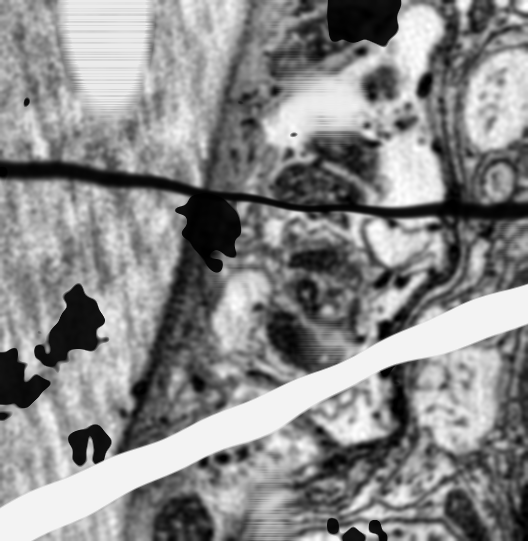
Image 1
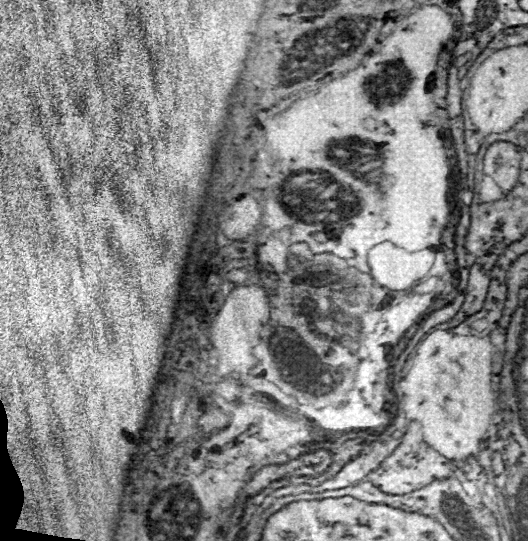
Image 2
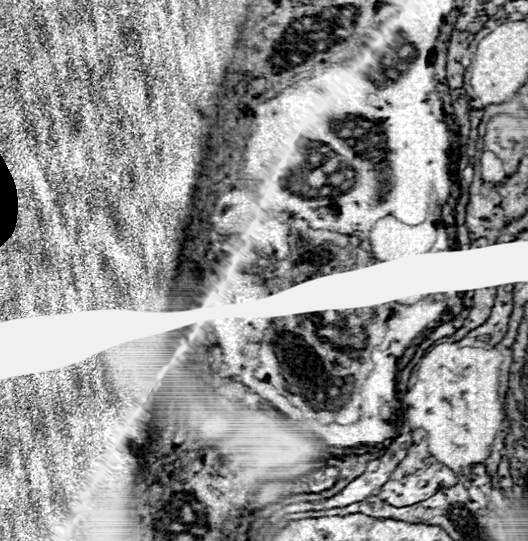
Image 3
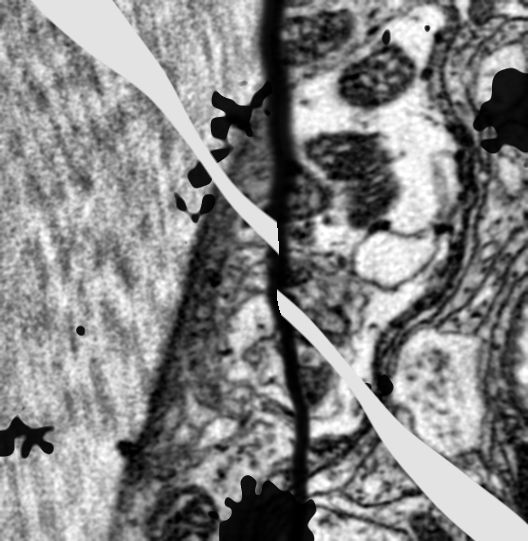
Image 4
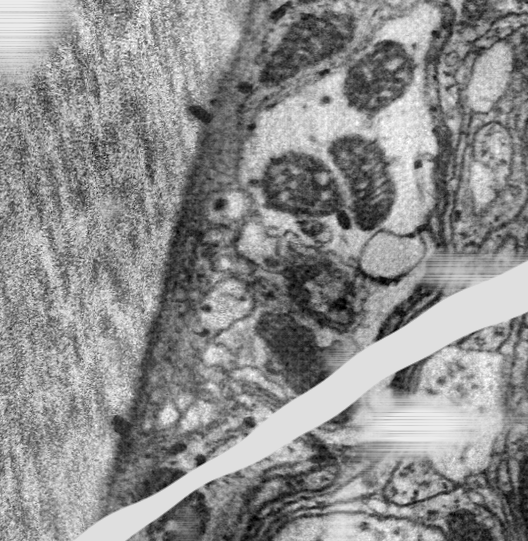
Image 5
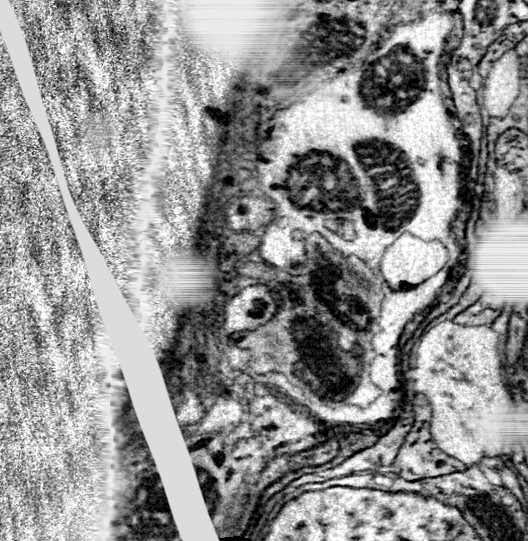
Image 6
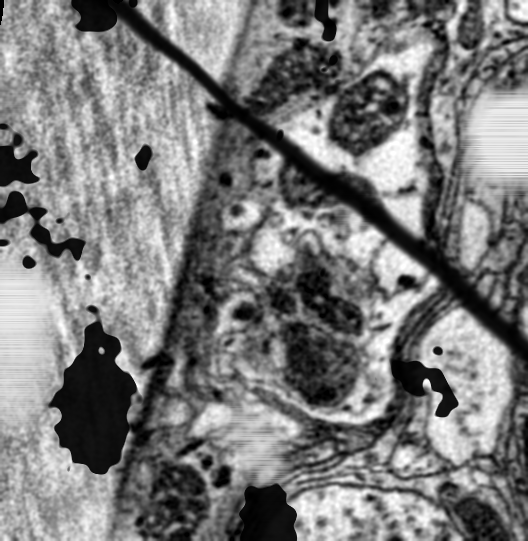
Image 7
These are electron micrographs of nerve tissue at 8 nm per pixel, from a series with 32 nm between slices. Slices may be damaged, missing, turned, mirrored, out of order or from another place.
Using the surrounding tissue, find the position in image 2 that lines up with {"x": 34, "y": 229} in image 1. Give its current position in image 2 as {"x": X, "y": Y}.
{"x": 43, "y": 273}

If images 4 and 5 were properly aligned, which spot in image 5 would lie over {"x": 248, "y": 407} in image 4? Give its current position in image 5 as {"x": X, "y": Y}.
{"x": 227, "y": 389}

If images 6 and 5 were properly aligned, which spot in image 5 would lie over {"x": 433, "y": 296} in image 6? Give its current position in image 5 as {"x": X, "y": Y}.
{"x": 414, "y": 289}

